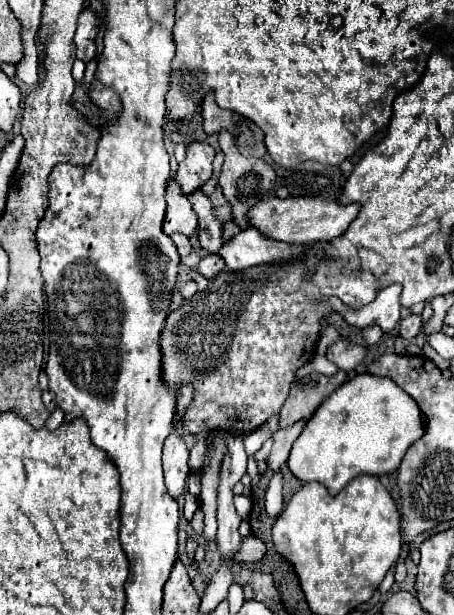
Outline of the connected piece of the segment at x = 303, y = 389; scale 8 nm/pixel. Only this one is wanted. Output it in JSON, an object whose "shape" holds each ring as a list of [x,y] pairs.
{"shape":[[[343,371],[327,377],[321,373],[311,373],[309,377],[295,379],[291,383],[291,391],[287,401],[283,403],[279,411],[279,423],[281,427],[289,427],[301,419],[309,419],[313,411],[319,407],[323,397],[331,395],[341,383],[347,381],[347,375]]]}

